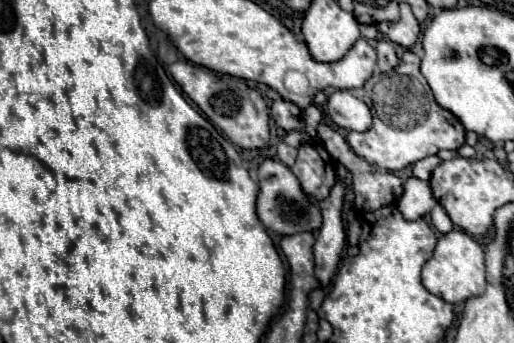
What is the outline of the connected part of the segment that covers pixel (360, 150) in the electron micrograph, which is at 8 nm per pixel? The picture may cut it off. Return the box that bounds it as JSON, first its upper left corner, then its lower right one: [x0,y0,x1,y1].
[346,51,464,171]

